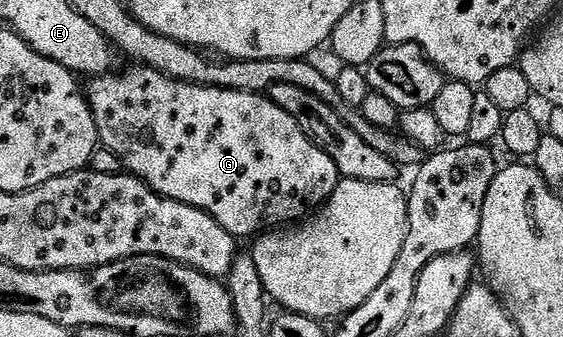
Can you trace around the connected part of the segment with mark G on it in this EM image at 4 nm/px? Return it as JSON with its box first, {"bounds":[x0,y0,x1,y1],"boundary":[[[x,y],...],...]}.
{"bounds":[89,67,340,238],"boundary":[[[130,67],[132,68],[128,69],[127,72],[116,73],[117,71],[115,71],[113,74],[93,77],[89,81],[90,109],[96,118],[96,130],[101,147],[112,150],[112,154],[116,154],[116,158],[120,158],[123,169],[129,175],[137,176],[138,179],[143,180],[156,194],[204,210],[209,216],[216,218],[216,222],[220,222],[220,226],[224,226],[224,230],[228,230],[236,238],[242,238],[242,236],[250,235],[253,237],[263,230],[278,230],[283,226],[290,226],[301,221],[311,210],[321,208],[326,199],[336,190],[340,179],[336,162],[332,162],[332,158],[328,158],[328,154],[324,154],[324,150],[317,148],[304,134],[304,130],[300,130],[296,118],[292,118],[292,114],[280,110],[280,106],[276,106],[276,102],[272,102],[269,95],[189,84],[183,80],[173,80],[152,68]]]}

